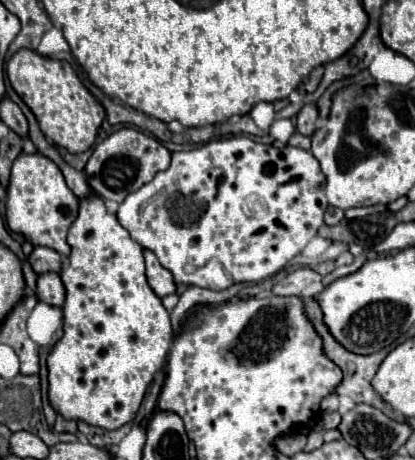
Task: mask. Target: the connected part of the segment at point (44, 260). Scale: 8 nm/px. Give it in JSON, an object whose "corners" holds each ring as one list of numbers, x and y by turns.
{"corners":[[34,246,32,254,28,256,28,262,36,274,42,272,60,272,60,254,54,252,52,248,44,246]]}

